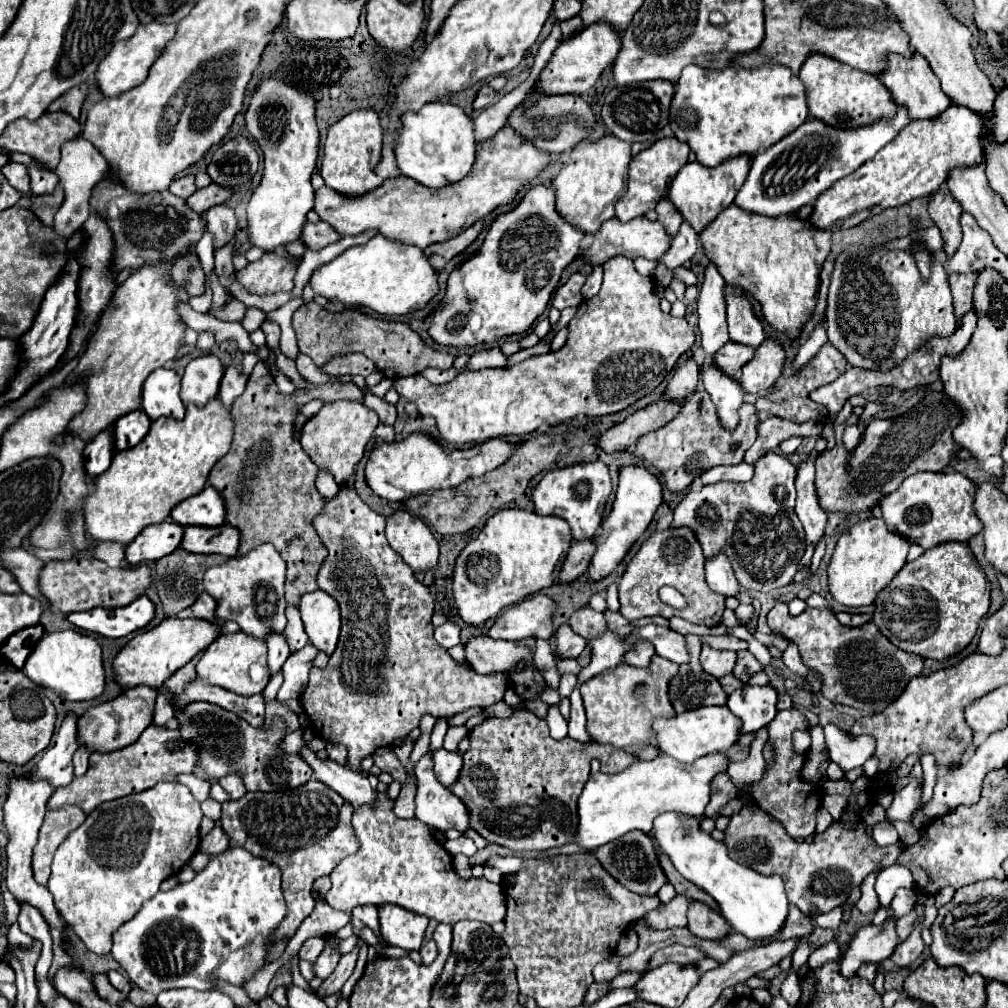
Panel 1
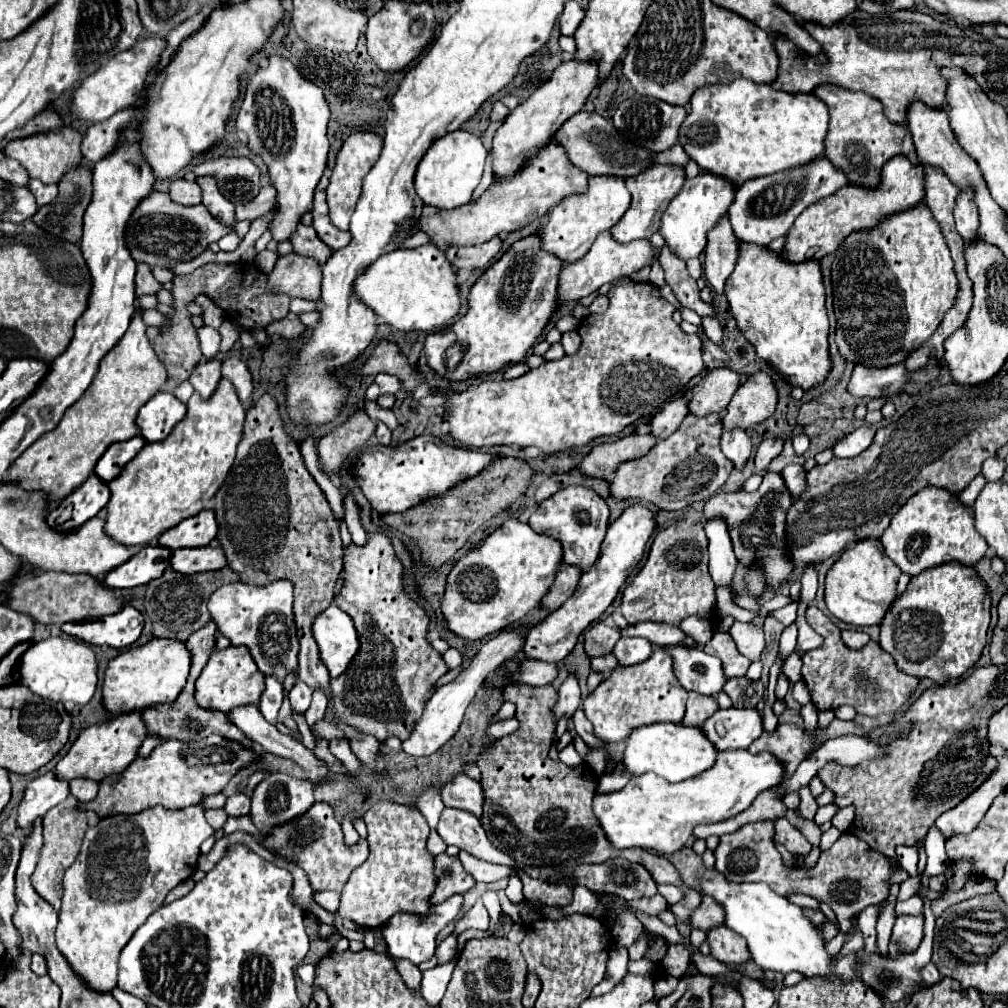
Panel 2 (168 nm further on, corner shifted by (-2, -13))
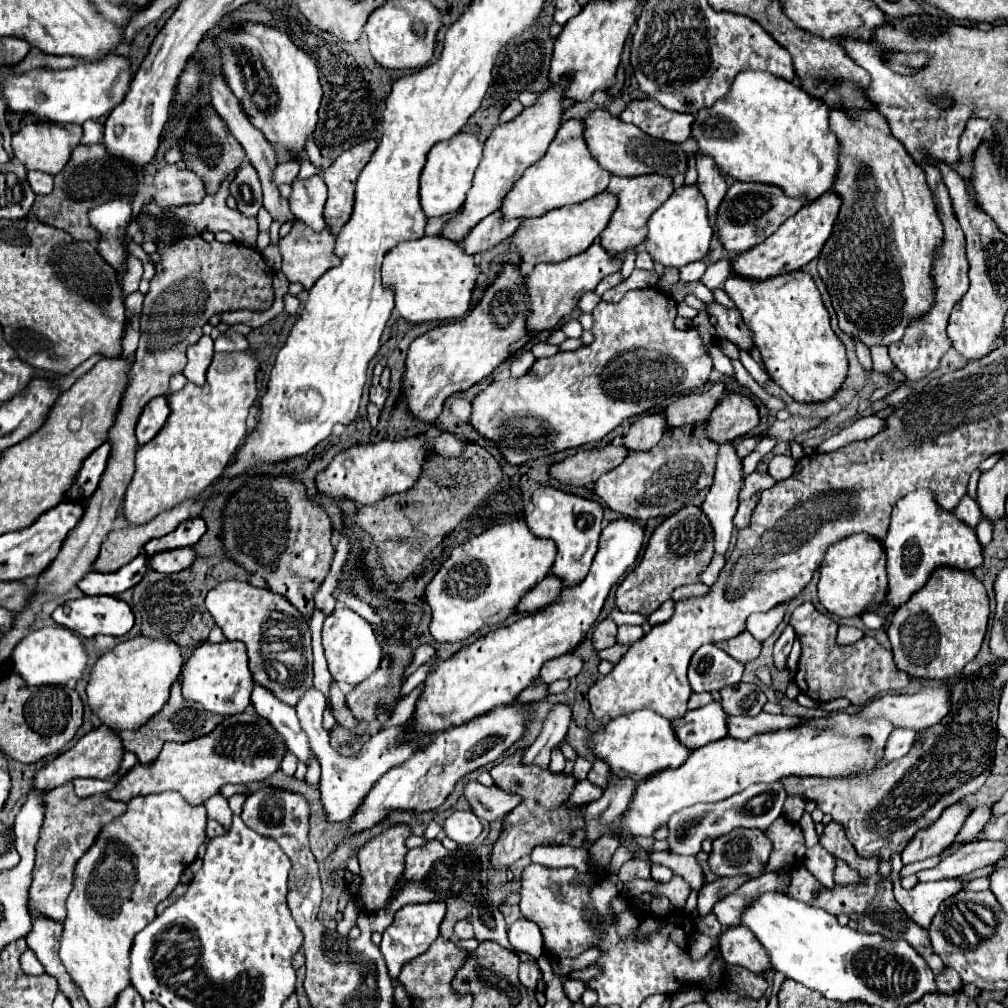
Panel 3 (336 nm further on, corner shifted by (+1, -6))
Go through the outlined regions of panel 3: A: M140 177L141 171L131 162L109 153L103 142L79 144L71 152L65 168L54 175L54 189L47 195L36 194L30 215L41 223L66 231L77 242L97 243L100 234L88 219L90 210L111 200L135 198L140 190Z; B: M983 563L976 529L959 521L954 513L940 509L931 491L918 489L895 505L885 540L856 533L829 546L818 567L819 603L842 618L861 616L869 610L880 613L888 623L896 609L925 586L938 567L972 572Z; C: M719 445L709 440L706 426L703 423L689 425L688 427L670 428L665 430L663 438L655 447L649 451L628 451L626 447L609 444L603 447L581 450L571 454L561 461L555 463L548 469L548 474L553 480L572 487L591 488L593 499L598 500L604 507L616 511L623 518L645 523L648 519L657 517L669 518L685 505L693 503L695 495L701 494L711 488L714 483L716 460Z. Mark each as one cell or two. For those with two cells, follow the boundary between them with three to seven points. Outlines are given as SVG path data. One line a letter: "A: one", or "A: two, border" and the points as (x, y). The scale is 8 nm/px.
A: one
B: two, border (882, 540), (887, 578), (886, 592), (880, 601), (875, 601), (868, 609)
C: two, border (630, 452), (619, 464), (605, 472), (592, 487)

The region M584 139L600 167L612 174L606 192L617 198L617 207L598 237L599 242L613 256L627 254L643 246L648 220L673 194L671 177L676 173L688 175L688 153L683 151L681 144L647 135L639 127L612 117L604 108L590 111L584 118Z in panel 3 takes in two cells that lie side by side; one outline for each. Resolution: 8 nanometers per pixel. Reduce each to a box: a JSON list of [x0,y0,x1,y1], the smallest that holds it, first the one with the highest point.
[[584,108,688,177],[598,174,673,256]]

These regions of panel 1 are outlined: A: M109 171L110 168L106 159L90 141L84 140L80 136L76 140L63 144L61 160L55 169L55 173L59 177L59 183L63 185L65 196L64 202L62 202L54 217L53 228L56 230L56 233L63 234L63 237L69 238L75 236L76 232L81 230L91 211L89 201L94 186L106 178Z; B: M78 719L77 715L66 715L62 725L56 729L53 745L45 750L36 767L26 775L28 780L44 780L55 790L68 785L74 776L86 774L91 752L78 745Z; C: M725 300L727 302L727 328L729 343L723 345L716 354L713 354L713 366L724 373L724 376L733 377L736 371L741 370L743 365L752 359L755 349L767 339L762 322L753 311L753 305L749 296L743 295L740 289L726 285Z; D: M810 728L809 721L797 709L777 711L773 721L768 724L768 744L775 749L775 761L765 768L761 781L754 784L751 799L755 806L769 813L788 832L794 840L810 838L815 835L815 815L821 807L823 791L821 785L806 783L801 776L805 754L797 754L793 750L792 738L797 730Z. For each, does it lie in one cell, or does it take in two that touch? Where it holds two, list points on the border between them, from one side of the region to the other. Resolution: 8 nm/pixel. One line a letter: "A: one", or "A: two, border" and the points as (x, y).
A: one
B: two, border (79, 746), (72, 756), (74, 775)
C: two, border (729, 342), (743, 344), (754, 349)
D: one

